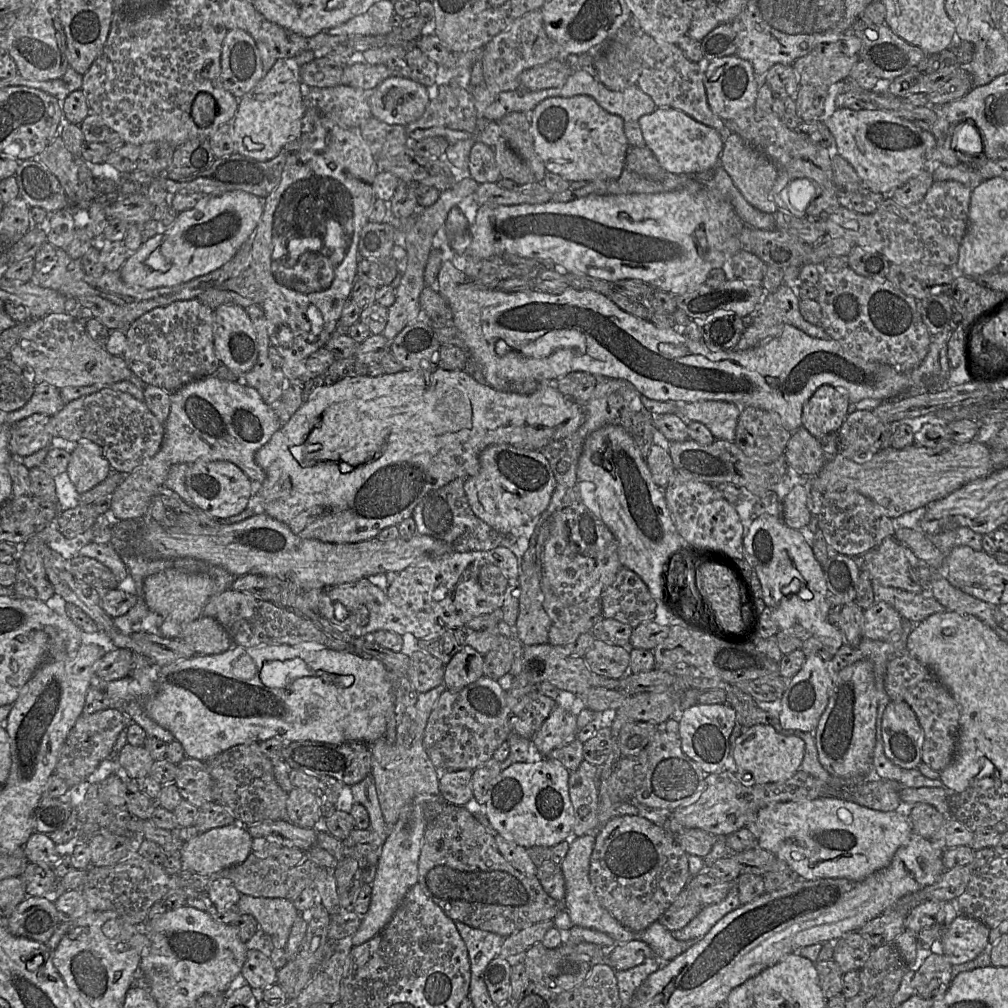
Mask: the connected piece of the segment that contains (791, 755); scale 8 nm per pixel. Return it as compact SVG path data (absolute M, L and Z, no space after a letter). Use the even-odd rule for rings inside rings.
M756 724L744 731L731 749L734 769L745 785L785 781L799 769L805 752L805 742L792 733L781 733L769 724Z

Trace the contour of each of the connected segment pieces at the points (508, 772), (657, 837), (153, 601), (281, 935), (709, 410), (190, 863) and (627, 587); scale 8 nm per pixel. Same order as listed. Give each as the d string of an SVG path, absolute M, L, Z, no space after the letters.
M533 756L530 761L511 764L493 781L485 804L492 827L506 840L526 849L553 847L572 834L574 809L569 796L570 771L559 761Z
M638 815L616 816L597 829L590 858L590 881L601 905L625 928L639 932L659 921L691 879L688 853L667 829Z
M163 570L145 578L143 582L144 600L147 607L162 617L159 635L178 639L187 625L203 614L203 609L212 595L212 580L202 572L182 572Z
M241 895L237 906L242 914L252 915L257 920L274 948L285 949L293 923L300 915L292 901Z
M705 400L681 403L678 415L686 421L702 423L716 440L733 442L741 409L732 402Z
M236 823L199 833L182 844L178 855L185 870L214 877L225 869L244 862L252 852L252 840L246 827Z
M622 567L615 580L600 595L603 618L612 618L632 628L653 621L657 603L647 585L633 571Z

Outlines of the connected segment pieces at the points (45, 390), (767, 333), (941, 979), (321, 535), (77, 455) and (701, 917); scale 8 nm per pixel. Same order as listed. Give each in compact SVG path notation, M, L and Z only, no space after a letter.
M50 384L35 385L30 400L19 410L7 413L5 426L11 426L33 414L52 417L63 409L64 405L60 389Z
M784 284L766 295L736 349L746 350L760 345L775 337L785 325L793 325L813 338L829 340L830 336L822 327L809 323L802 316L799 303L795 287Z
M931 953L915 971L915 994L924 999L932 998L950 980L951 968L952 964L943 954Z
M421 366L404 369L394 374L377 377L368 375L341 379L339 382L323 386L303 402L291 418L271 436L254 454L255 462L264 470L265 479L258 487L264 512L282 522L296 535L306 539L316 539L326 543L354 544L376 538L381 530L397 526L412 516L415 507L433 490L458 477L474 476L479 472L480 453L490 445L510 444L530 450L539 450L550 441L563 440L571 436L581 425L584 407L564 396L554 383L539 382L535 391L520 394L514 391L497 390L478 383L464 370L444 370L438 366Z
M88 440L77 441L70 453L66 473L80 495L103 482L111 471L100 446Z
M737 880L727 896L716 904L706 905L685 927L672 931L673 936L681 941L699 940L726 914L741 905Z

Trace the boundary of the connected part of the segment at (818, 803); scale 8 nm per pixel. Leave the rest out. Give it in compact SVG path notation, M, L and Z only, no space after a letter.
M832 797L805 801L778 802L761 808L753 823L747 825L758 844L789 865L800 879L846 878L860 881L882 870L897 850L912 836L909 810L914 805L900 804L894 811L878 811L857 803Z

